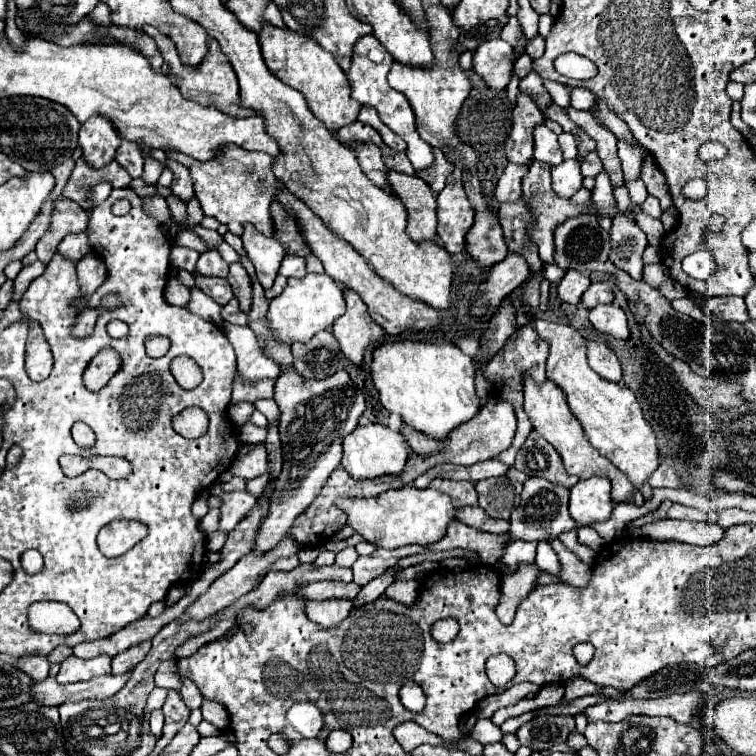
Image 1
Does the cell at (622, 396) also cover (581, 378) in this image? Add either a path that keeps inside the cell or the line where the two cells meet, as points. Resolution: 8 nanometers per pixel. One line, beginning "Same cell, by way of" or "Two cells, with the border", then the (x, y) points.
Same cell, by way of (602, 387)

